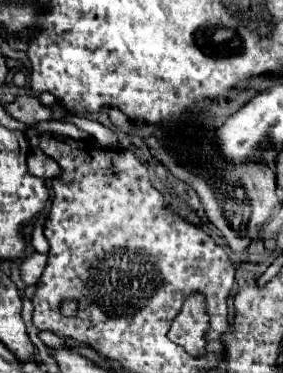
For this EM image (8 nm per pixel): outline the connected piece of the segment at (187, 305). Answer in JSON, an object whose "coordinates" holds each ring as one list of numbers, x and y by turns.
{"coordinates":[[193,293,183,303,179,317,173,319,173,325,169,329,169,339,179,347,183,347,189,355,201,357,207,347,205,341,207,331,209,331,209,315,205,305,205,295]]}

